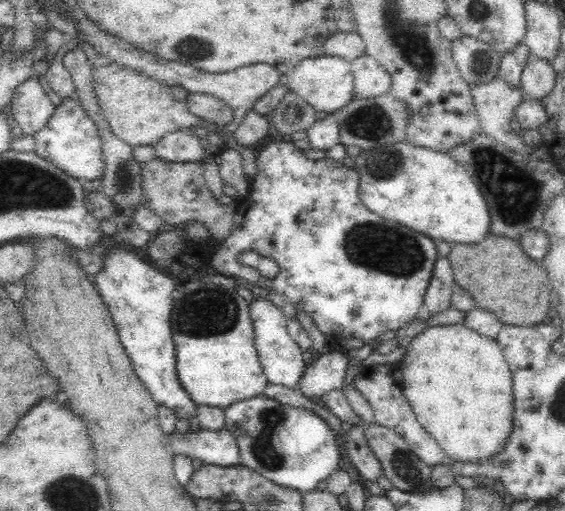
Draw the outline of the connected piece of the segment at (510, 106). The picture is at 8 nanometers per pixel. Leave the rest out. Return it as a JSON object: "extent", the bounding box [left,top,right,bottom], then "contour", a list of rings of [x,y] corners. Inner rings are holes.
{"extent":[470,75,531,155],"contour":[[[498,75],[487,83],[470,84],[470,90],[483,133],[513,151],[528,155],[531,148],[511,131],[515,109],[526,98],[521,86],[507,83]]]}

